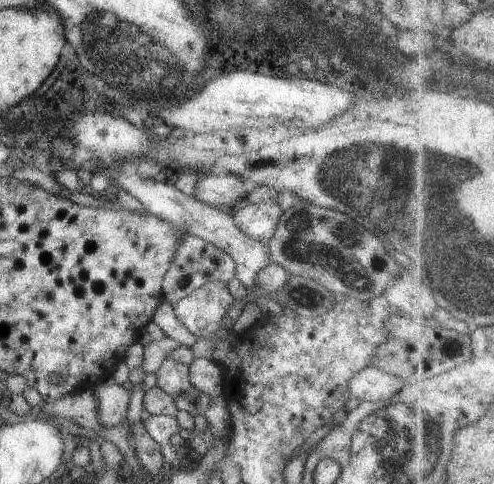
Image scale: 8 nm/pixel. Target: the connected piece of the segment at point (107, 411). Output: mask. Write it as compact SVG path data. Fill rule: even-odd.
M108 382L97 394L101 428L112 428L122 423L126 418L130 392L116 383Z

